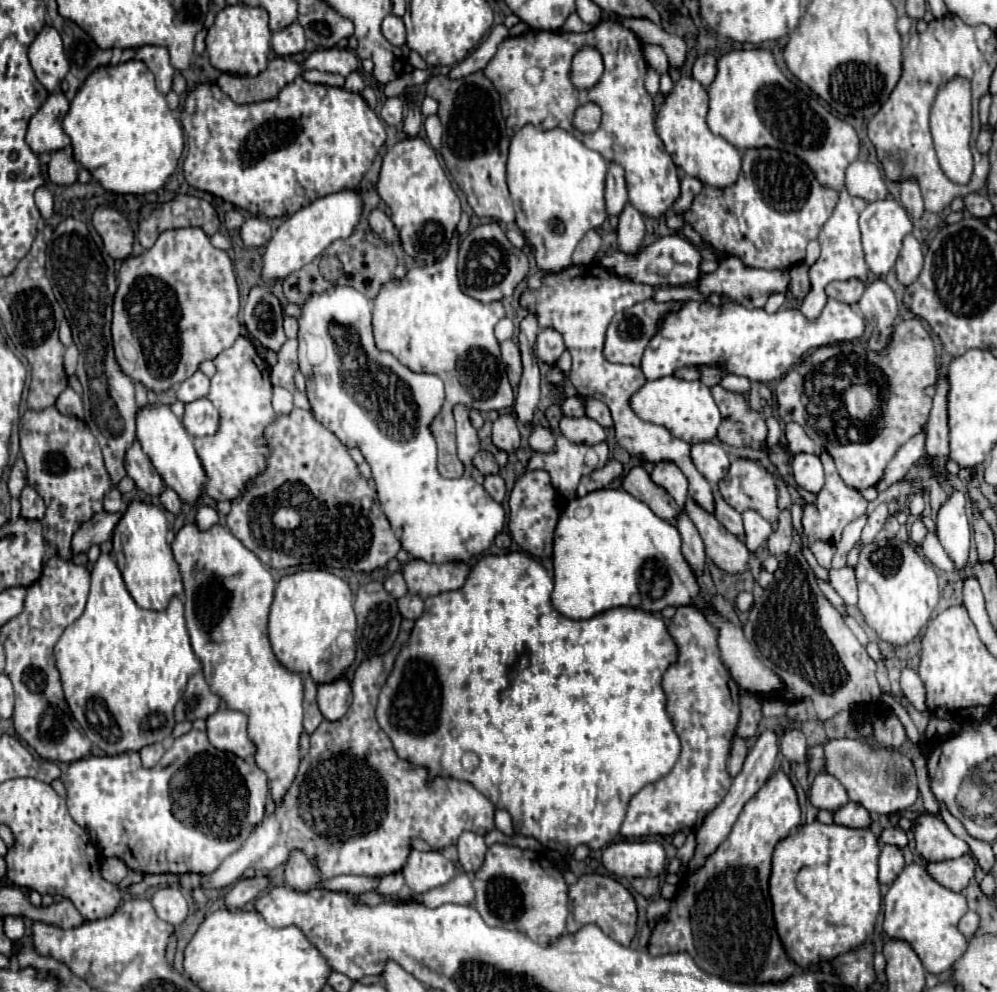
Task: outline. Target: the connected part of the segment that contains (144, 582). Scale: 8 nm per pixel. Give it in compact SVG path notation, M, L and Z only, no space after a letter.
M132 502L114 530L114 556L128 592L134 602L144 610L166 610L170 600L184 592L180 568L172 556L172 548L166 540L168 520L164 512L154 504Z

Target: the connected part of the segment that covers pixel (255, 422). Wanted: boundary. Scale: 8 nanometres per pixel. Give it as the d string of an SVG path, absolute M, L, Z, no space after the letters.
M238 336L230 348L222 350L214 358L214 366L216 374L212 376L208 400L220 410L220 428L214 436L194 438L194 448L208 474L204 494L214 500L234 500L244 490L246 482L266 466L268 446L262 440L262 432L276 416L270 404L270 366L244 336Z

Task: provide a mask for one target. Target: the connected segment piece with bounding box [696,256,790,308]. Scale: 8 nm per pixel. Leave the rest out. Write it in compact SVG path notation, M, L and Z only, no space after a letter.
M728 256L722 258L718 264L718 270L712 274L702 274L698 280L698 290L702 290L702 294L724 294L734 302L744 304L746 308L764 308L766 300L774 294L774 292L784 292L786 286L790 282L788 270L762 270L762 268L750 268L744 266L740 258Z

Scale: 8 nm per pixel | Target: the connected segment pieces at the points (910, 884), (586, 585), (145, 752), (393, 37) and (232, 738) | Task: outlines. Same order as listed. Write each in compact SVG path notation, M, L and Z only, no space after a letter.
M910 864L884 896L884 932L890 938L906 940L930 974L942 974L966 952L968 938L958 930L958 922L966 912L964 894L934 882L920 864Z
M606 488L570 500L558 520L554 534L554 608L570 620L588 620L610 608L628 606L646 612L660 612L666 606L684 606L700 596L692 568L680 552L680 534L666 520L658 518L644 502L626 490Z
M162 744L144 746L144 748L140 750L140 758L142 758L142 764L144 764L146 768L152 768L152 766L156 766L156 764L160 762L162 754L164 754L164 746L162 746Z
M386 16L382 22L382 34L384 38L394 44L394 46L402 46L406 42L406 32L404 32L404 22L398 16Z
M220 708L216 714L206 718L206 732L214 748L232 752L240 758L252 758L256 744L246 734L246 714L230 708Z

